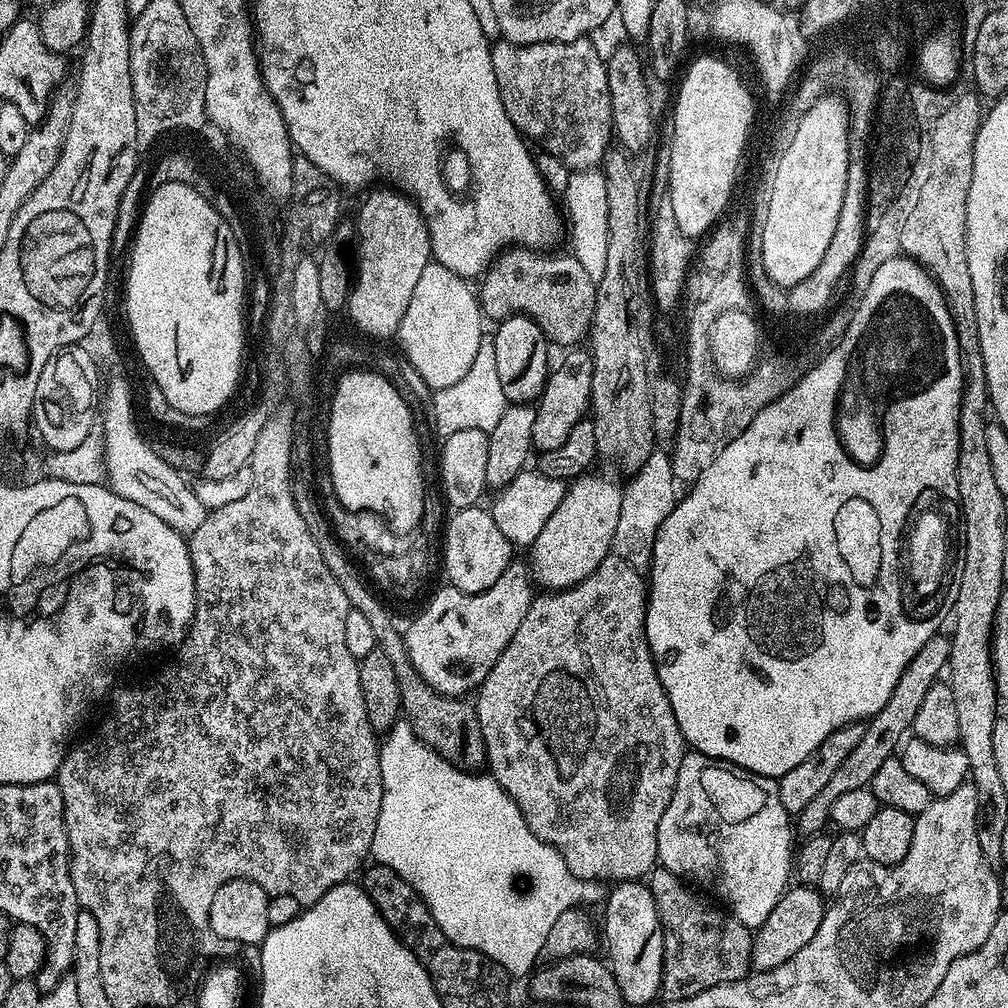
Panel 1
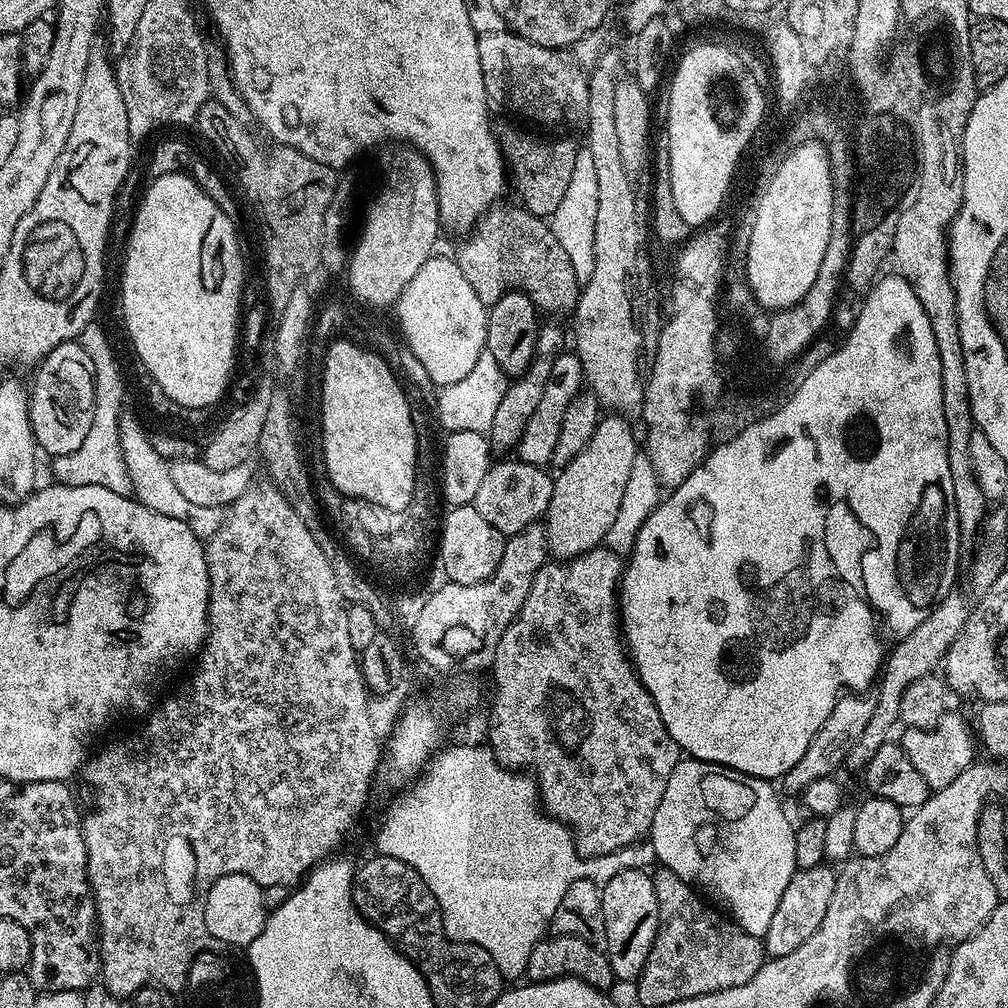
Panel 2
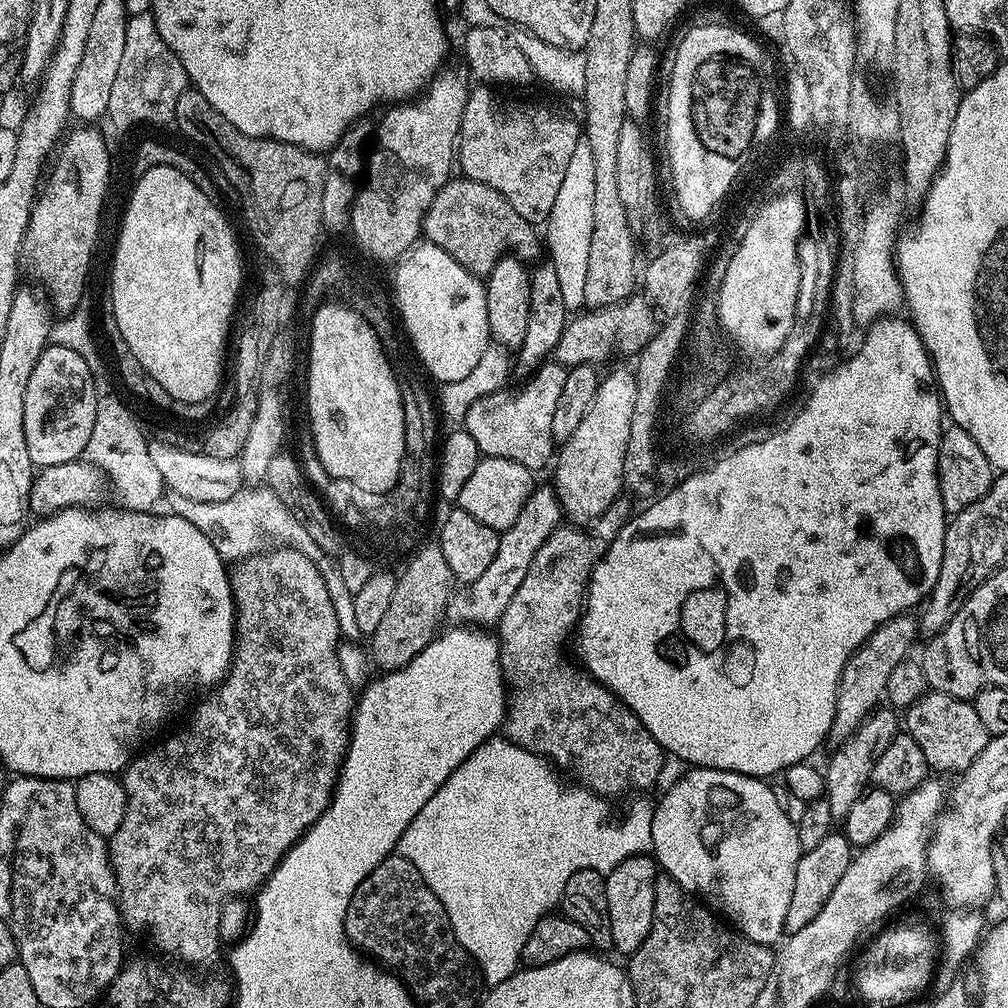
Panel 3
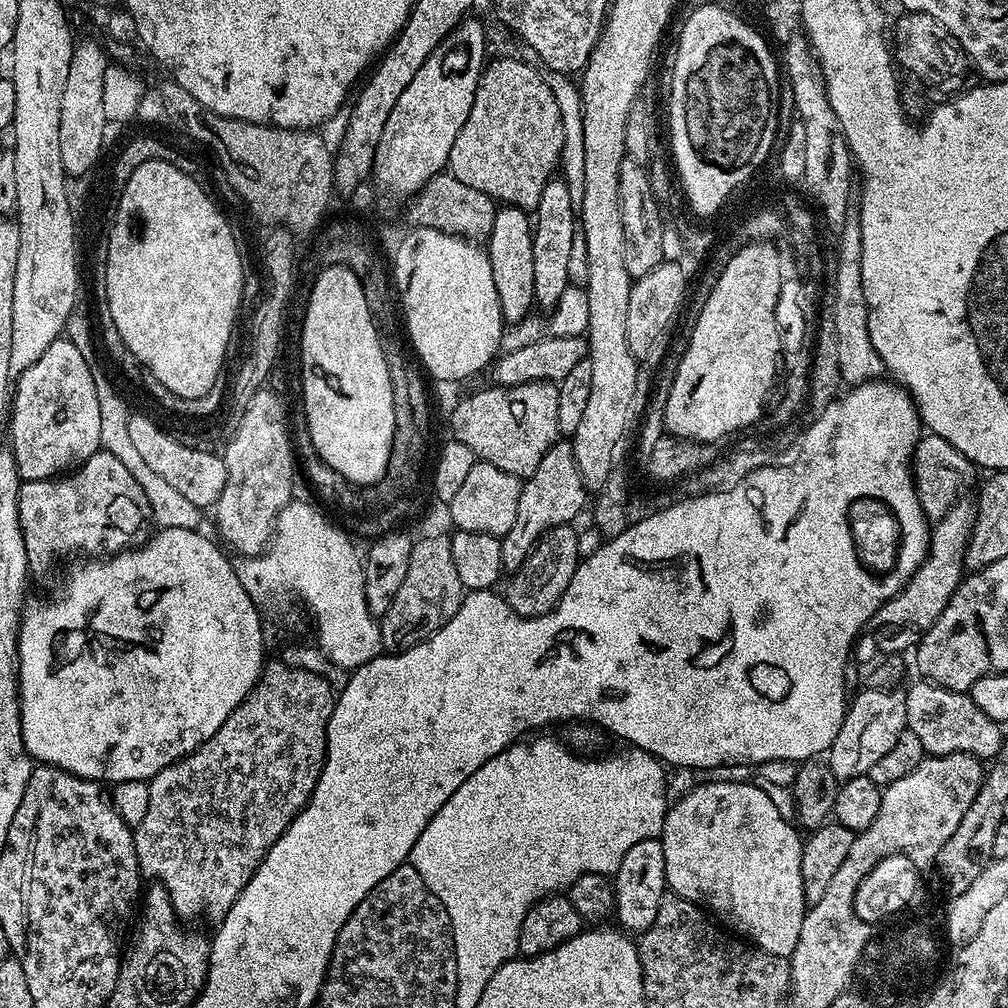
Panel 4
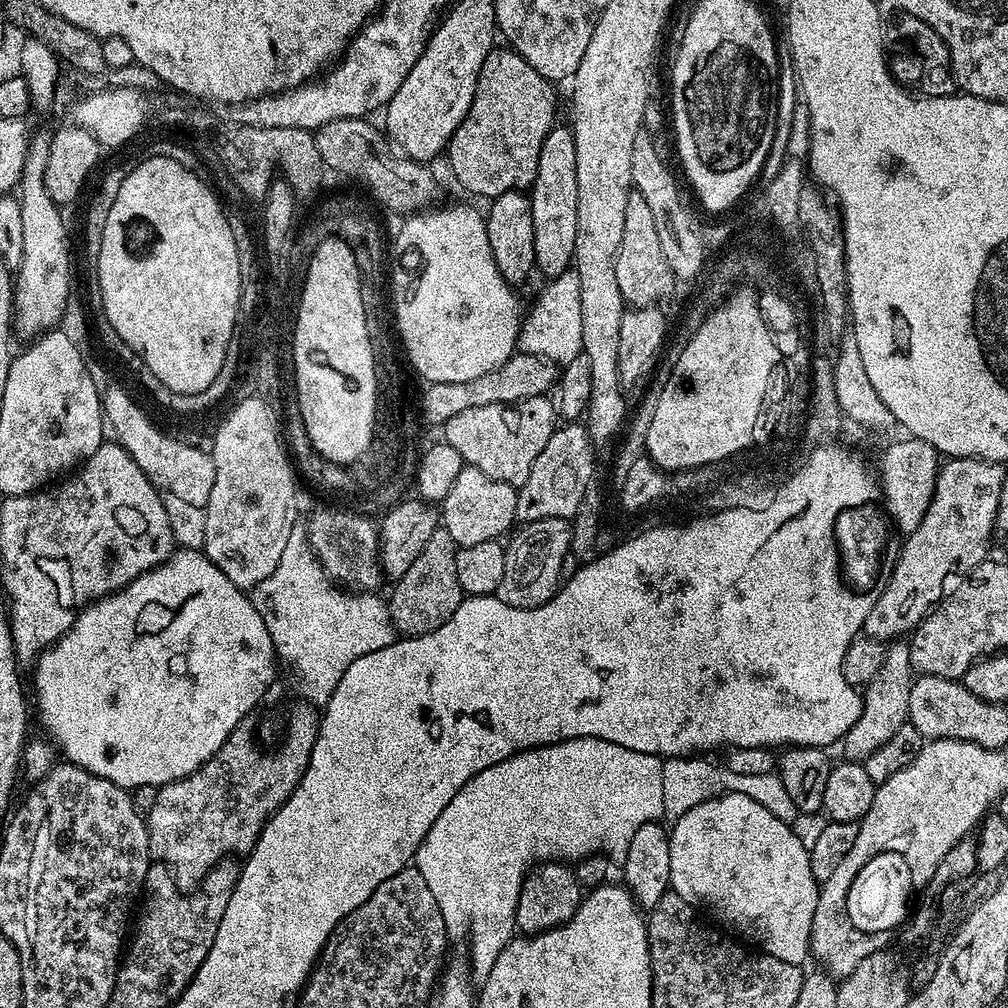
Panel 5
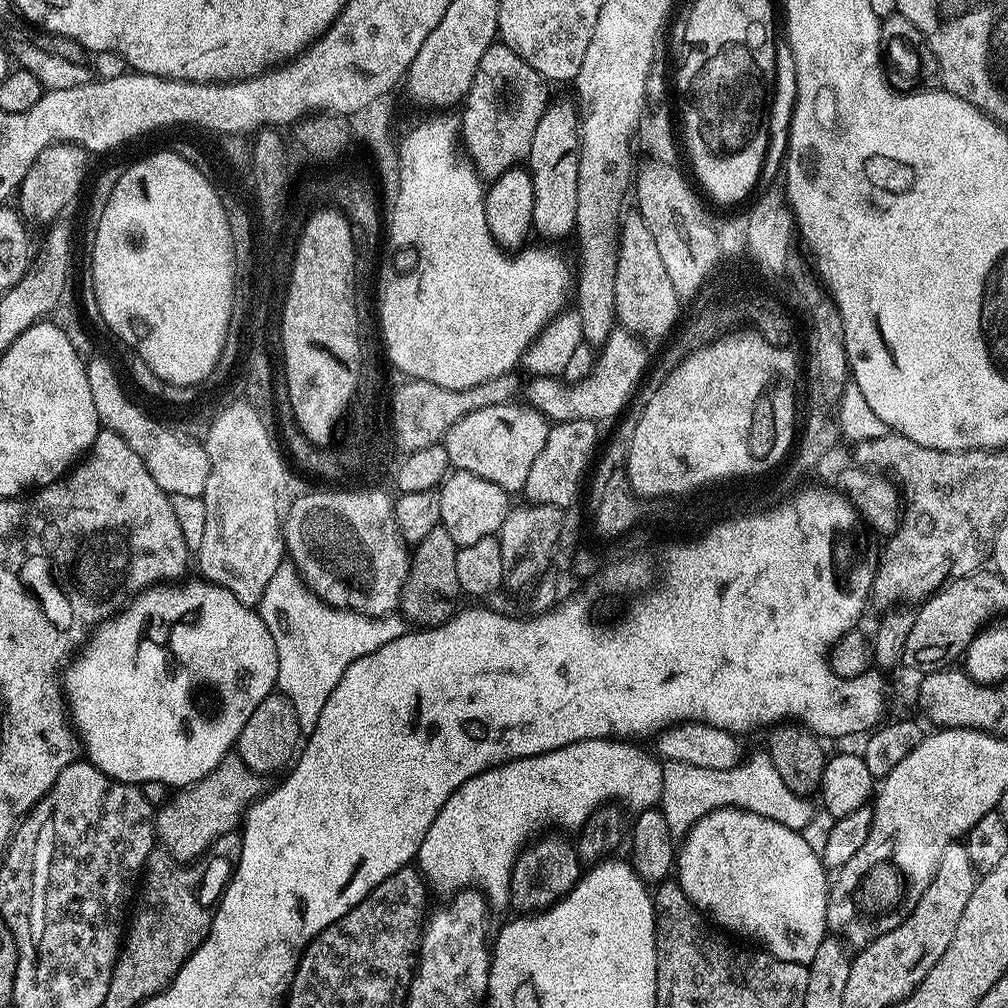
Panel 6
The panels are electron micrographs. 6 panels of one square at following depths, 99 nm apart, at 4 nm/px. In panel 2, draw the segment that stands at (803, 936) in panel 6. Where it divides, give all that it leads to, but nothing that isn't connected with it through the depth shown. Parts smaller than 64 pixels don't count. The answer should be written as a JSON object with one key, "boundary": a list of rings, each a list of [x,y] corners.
{"boundary":[[[681,758],[674,766],[670,780],[666,783],[665,793],[658,805],[658,810],[654,813],[650,833],[650,842],[656,851],[656,859],[663,867],[674,870],[674,874],[678,874],[678,878],[682,878],[686,883],[691,884],[693,888],[703,893],[709,901],[719,905],[738,927],[746,930],[746,934],[759,938],[766,934],[766,930],[770,926],[770,918],[774,918],[774,910],[778,910],[778,901],[782,898],[786,886],[790,886],[790,878],[798,870],[794,862],[796,828],[794,824],[788,821],[788,816],[784,813],[784,808],[780,805],[780,800],[776,797],[776,792],[772,787],[773,785],[767,780],[760,780],[757,776],[748,776],[744,772],[735,772],[732,768],[723,768],[720,764],[711,764],[705,760]]]}

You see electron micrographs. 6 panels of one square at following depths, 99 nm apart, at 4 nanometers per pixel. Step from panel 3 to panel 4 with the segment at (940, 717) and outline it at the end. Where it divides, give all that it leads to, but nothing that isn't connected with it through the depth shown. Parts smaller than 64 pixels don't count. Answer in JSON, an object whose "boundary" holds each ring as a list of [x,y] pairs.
{"boundary":[[[919,682],[906,688],[904,692],[904,722],[907,731],[913,732],[922,742],[925,753],[932,756],[953,756],[963,752],[965,756],[975,756],[987,762],[1000,748],[1001,725],[986,718],[974,706],[968,692],[955,692],[931,682]]]}

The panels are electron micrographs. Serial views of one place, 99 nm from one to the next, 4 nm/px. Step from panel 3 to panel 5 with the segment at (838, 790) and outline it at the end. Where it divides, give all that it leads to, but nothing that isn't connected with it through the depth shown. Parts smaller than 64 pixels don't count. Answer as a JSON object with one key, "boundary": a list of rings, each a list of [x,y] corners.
{"boundary":[[[897,638],[885,647],[882,670],[878,670],[876,677],[863,689],[862,714],[858,722],[854,722],[854,726],[850,726],[844,735],[842,741],[844,755],[842,756],[845,761],[863,762],[871,752],[878,750],[878,746],[882,746],[882,742],[886,742],[886,738],[894,734],[894,730],[898,730],[907,721],[910,686],[914,679],[908,645],[907,639]]]}

